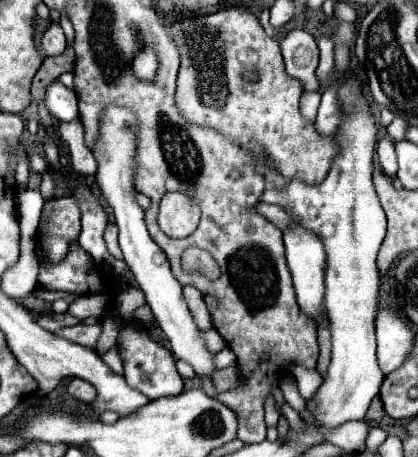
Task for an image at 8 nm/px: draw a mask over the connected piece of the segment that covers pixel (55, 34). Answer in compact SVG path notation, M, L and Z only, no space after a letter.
M53 21L47 31L43 33L43 49L45 49L45 55L61 55L65 51L65 45L67 45L67 39L65 39L65 33L59 25L59 21Z

